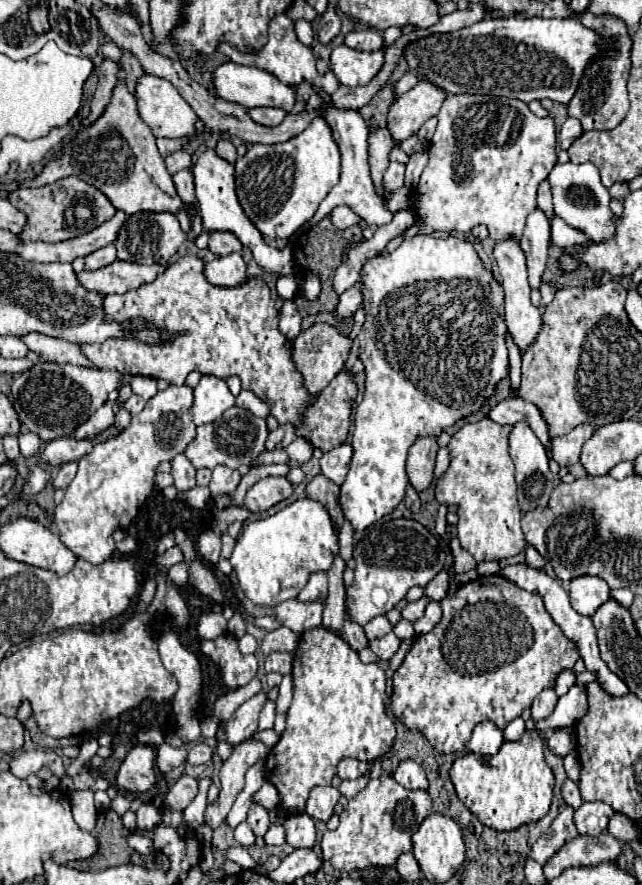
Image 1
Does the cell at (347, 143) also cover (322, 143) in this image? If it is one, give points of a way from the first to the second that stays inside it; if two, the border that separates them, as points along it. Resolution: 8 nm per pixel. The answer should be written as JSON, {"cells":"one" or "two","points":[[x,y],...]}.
{"cells":"two","points":[[308,222],[316,214],[320,203],[326,198],[326,195],[334,188],[341,173],[340,150],[332,137],[333,131],[323,117]]}

